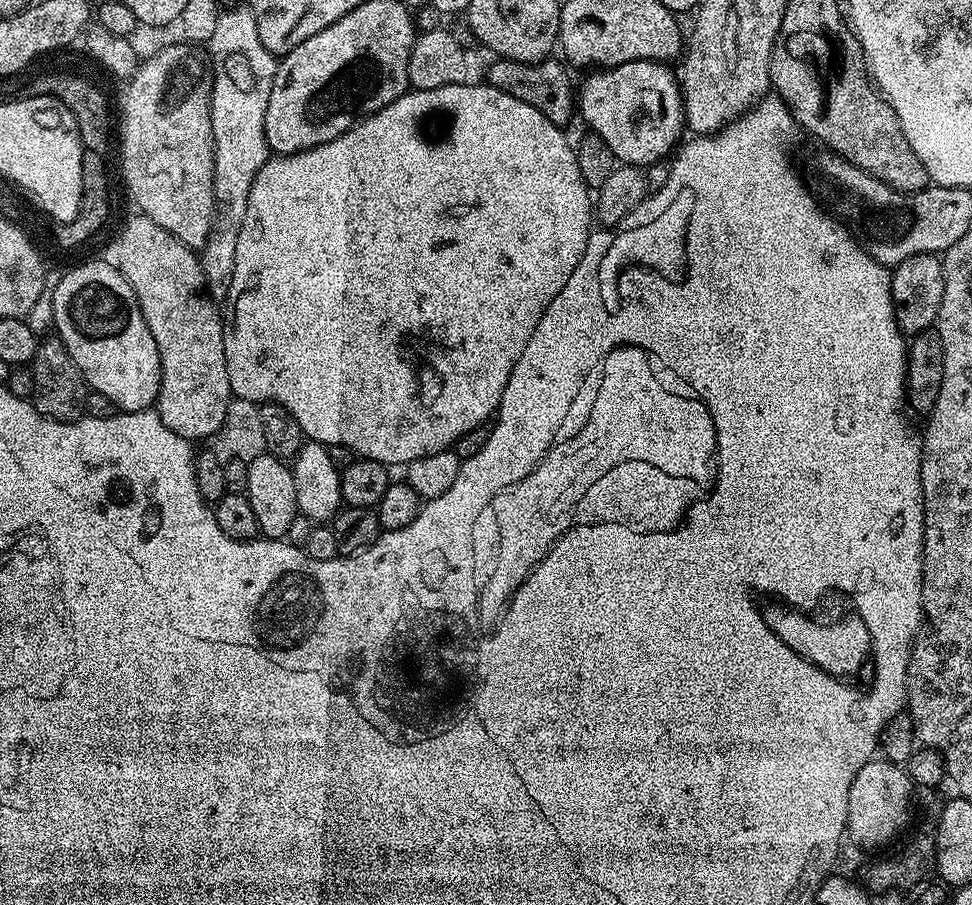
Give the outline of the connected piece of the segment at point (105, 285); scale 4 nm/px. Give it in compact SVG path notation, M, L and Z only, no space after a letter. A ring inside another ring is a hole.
M92 260L89 264L80 264L60 276L58 286L52 295L54 332L66 346L70 358L76 363L76 369L80 371L85 385L91 391L106 394L106 398L110 398L110 402L117 409L125 412L143 412L155 405L156 396L160 393L158 346L154 342L154 334L150 334L142 318L142 310L138 306L134 290L120 273L119 267L109 264Z

